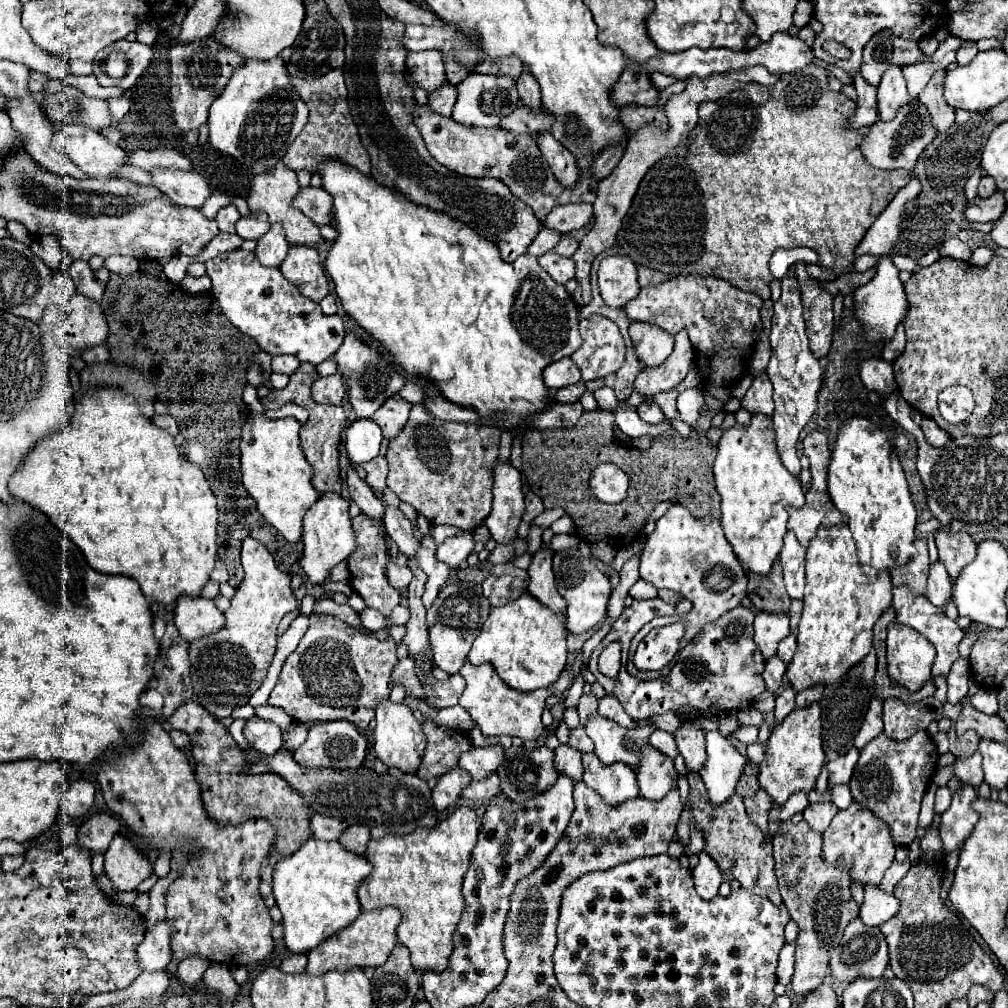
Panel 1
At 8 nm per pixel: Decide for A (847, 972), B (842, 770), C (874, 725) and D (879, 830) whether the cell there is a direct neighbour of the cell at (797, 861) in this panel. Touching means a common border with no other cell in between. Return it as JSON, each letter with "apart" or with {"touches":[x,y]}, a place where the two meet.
{"A":{"touches":[836,944]},"B":"apart","C":"apart","D":{"touches":[833,863]}}

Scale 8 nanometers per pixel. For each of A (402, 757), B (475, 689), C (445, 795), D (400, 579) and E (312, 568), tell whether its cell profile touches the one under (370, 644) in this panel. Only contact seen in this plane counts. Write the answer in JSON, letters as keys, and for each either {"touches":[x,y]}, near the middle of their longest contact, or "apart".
{"A":{"touches":[376,704]},"B":"apart","C":"apart","D":"apart","E":"apart"}

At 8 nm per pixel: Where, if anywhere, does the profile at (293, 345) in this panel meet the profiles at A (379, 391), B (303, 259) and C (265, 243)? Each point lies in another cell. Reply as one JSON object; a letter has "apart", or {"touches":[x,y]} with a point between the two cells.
{"A":{"touches":[339,345]},"B":{"touches":[297,286]},"C":{"touches":[262,264]}}

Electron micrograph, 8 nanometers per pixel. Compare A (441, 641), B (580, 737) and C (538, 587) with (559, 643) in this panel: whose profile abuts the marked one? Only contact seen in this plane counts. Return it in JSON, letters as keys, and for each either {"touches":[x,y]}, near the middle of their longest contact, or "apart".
{"A":{"touches":[478,632]},"B":"apart","C":{"touches":[544,604]}}

